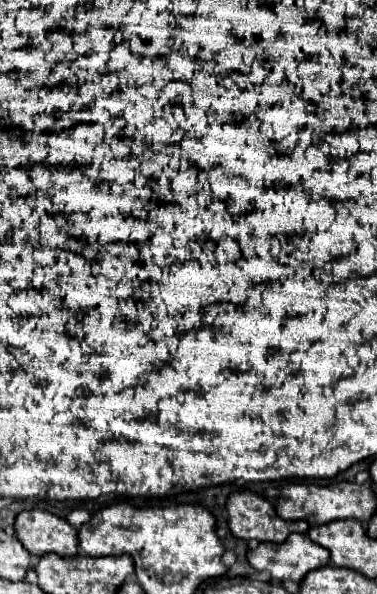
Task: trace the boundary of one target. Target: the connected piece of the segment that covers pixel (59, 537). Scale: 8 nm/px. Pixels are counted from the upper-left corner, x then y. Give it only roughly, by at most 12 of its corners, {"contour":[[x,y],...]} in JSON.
{"contour":[[42,509],[16,517],[16,537],[32,555],[74,557],[78,533]]}

